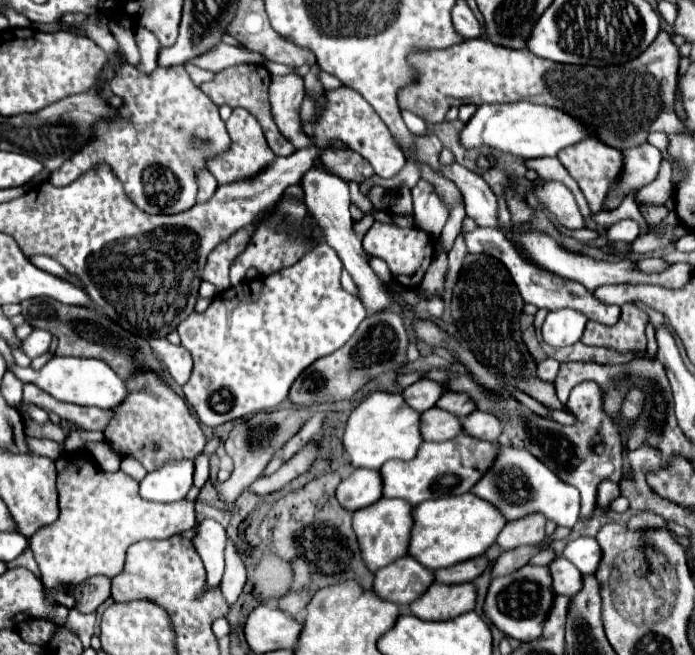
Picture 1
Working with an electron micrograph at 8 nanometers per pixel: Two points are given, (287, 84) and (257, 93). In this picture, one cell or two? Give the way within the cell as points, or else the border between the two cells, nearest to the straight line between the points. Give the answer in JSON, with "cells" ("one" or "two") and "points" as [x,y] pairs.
{"cells":"two","points":[[272,76],[269,88],[272,119],[280,133],[297,150]]}

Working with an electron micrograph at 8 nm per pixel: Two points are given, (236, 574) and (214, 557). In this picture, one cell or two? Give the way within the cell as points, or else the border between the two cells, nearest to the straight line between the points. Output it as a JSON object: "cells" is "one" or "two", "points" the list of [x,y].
{"cells":"two","points":[[218,589],[225,573],[224,549],[225,542],[228,537]]}

